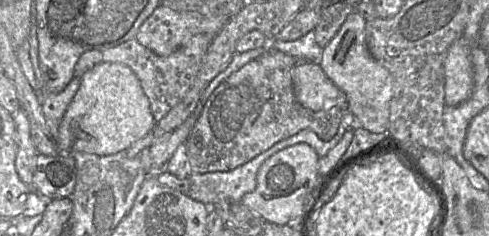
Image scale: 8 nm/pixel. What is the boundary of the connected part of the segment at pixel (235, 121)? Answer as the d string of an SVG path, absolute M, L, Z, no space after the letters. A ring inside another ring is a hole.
M272 47L269 51L233 72L212 91L185 141L192 172L207 173L233 170L268 150L275 143L304 129L311 129L324 141L335 136L342 117L349 109L346 97L332 100L327 110L314 112L303 107L295 96L291 76L291 71L296 64L297 60L294 57Z

